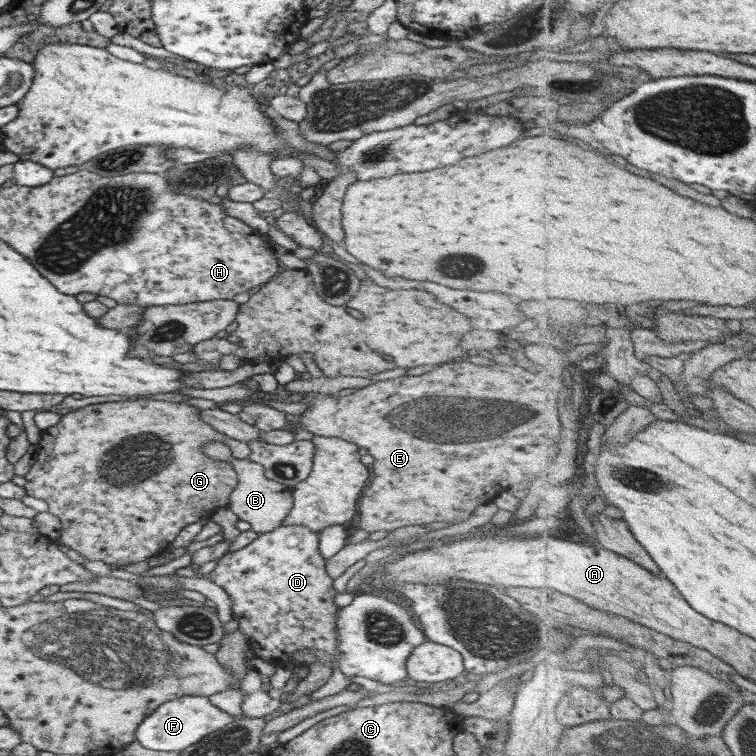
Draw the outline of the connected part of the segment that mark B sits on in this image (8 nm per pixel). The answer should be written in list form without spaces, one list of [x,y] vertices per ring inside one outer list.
[[[248,459],[231,462],[233,471],[236,473],[236,485],[228,496],[226,509],[229,510],[233,519],[244,520],[250,524],[250,530],[256,534],[263,534],[278,528],[281,520],[287,516],[292,506],[292,491],[285,485],[268,480],[264,476],[261,464]]]

